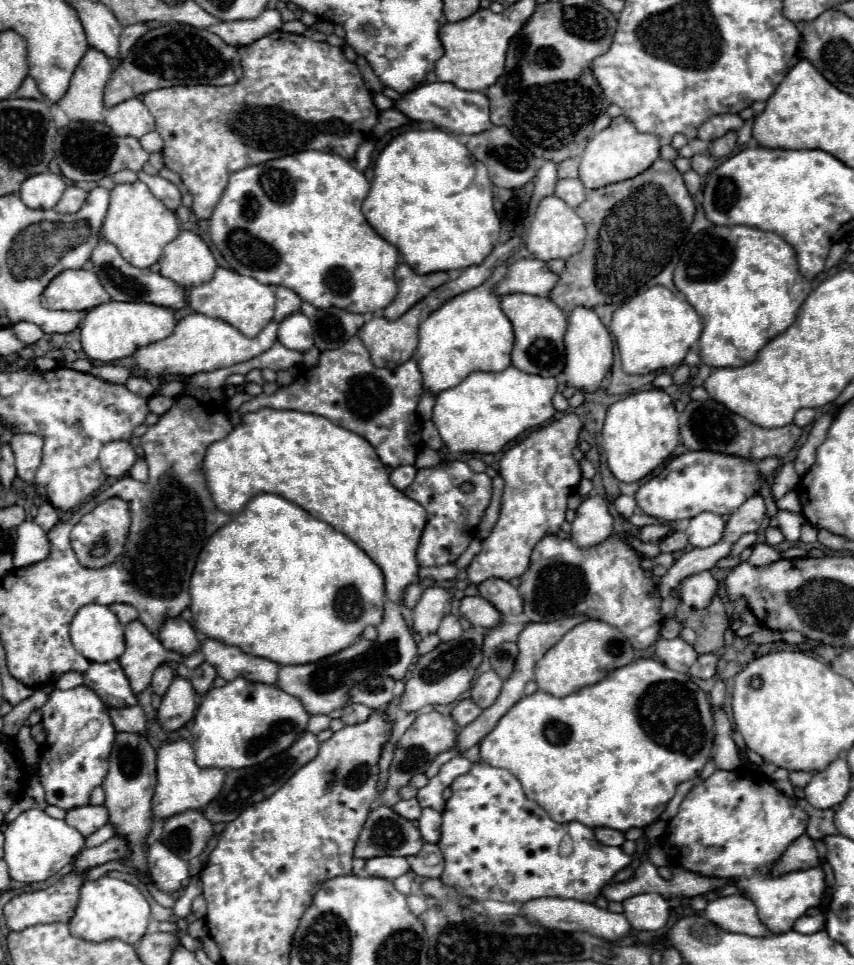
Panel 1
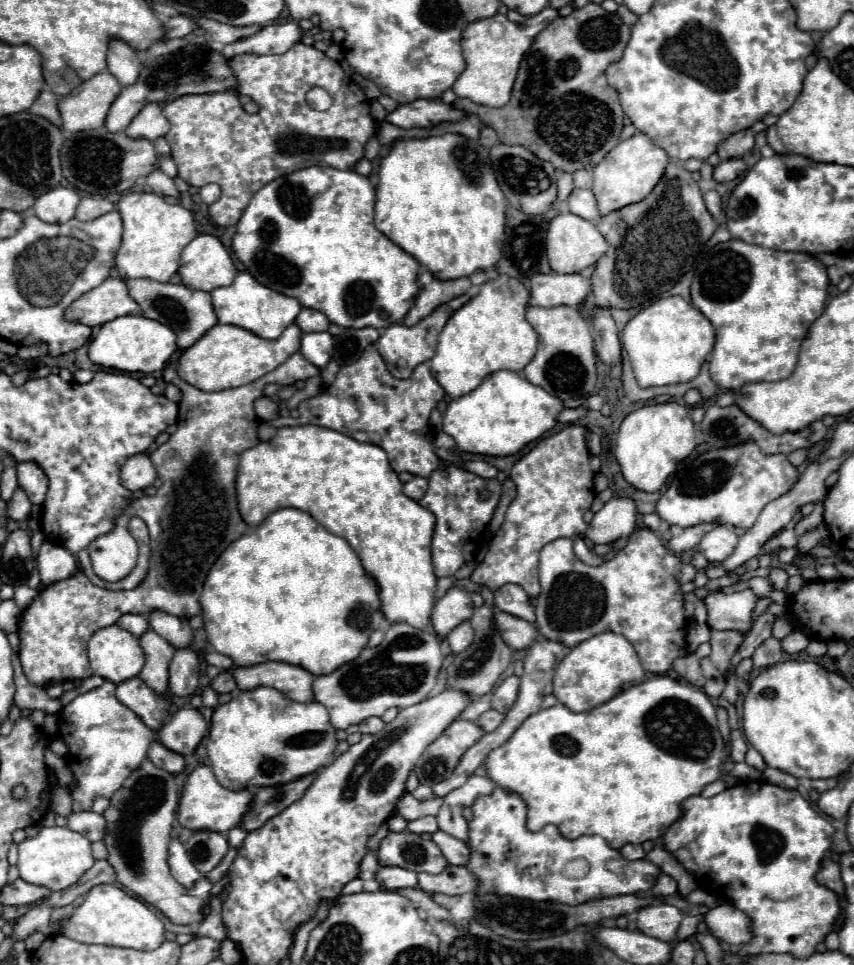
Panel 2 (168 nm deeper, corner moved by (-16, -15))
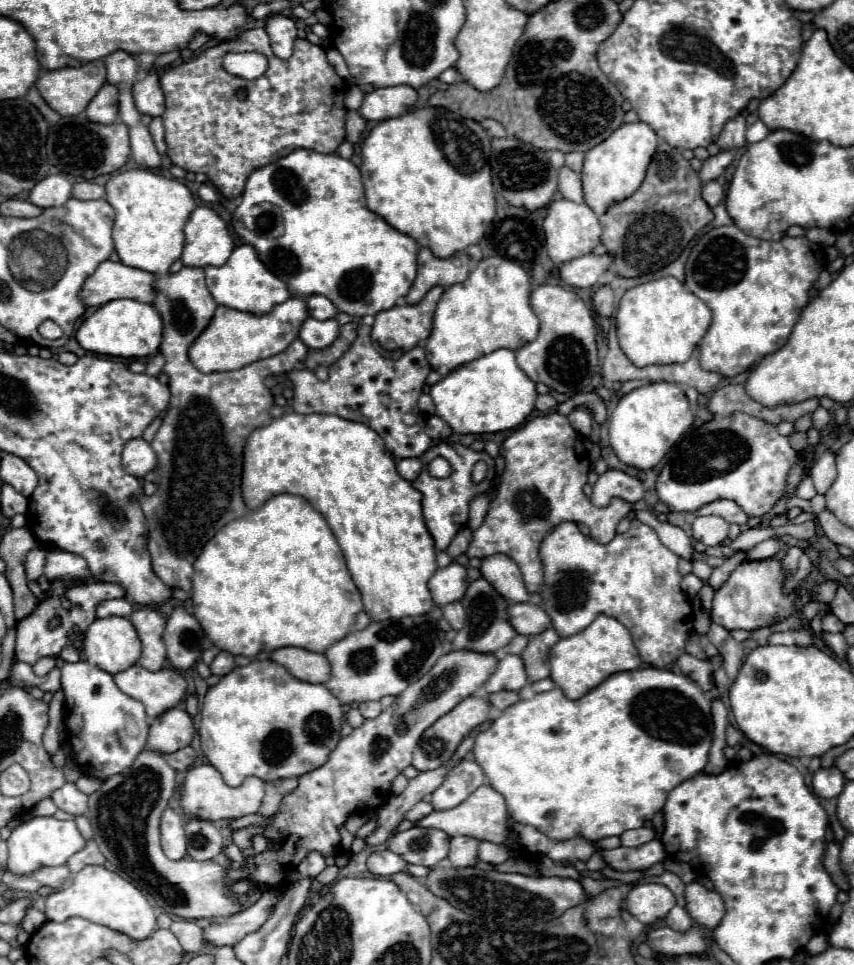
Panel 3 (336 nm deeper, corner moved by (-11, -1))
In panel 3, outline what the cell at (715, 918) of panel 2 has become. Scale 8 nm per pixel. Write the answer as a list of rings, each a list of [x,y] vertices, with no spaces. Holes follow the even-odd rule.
[[[689,883],[685,889],[685,899],[685,909],[695,923],[707,929],[715,929],[721,923],[725,915],[725,903],[717,891],[709,891],[699,883]]]

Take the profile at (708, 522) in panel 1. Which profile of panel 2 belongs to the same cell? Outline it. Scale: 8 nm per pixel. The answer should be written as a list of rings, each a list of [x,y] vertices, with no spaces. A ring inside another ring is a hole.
[[[720,525],[702,537],[702,541],[698,543],[698,551],[710,563],[722,563],[734,551],[736,543],[738,543],[736,531],[730,525]]]

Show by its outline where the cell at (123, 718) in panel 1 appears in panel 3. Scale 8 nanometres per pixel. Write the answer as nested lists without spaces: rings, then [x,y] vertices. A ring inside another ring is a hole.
[[[183,747],[175,753],[169,753],[169,755],[163,755],[163,759],[177,771],[185,771],[189,769],[195,761],[197,761],[197,753],[193,747]]]

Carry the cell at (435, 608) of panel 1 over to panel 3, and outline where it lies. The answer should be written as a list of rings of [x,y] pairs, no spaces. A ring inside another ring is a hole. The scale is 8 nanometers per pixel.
[[[451,563],[445,569],[437,569],[435,575],[429,579],[429,591],[433,595],[435,605],[443,607],[455,601],[463,599],[463,593],[467,591],[467,573],[465,567],[459,563]]]

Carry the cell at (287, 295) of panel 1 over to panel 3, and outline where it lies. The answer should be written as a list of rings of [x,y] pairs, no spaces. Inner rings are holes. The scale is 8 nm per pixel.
[[[309,295],[307,311],[313,319],[333,319],[337,315],[337,309],[333,307],[333,303],[323,295]]]

